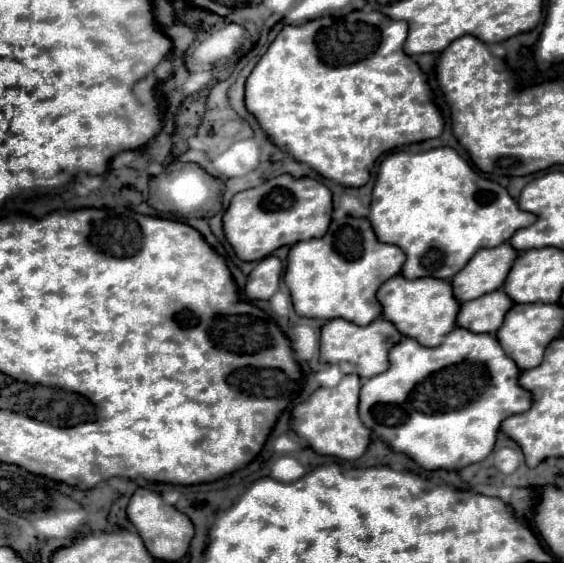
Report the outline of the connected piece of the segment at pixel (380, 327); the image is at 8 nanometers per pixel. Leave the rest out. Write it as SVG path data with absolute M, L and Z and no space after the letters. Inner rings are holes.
M378 317L376 321L368 323L366 327L354 325L346 319L330 319L320 329L320 361L340 367L342 373L356 373L362 381L382 373L388 369L388 351L402 339L398 329ZM322 333L324 333L324 349L322 349Z

